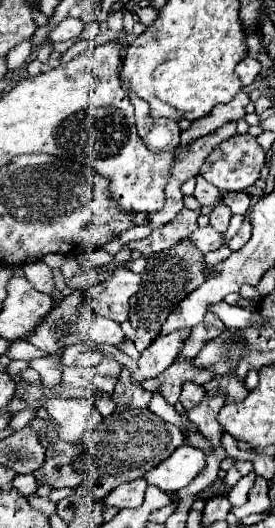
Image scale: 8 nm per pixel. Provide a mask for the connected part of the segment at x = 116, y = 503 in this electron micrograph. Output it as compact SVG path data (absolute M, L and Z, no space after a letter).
M135 479L131 483L123 483L111 491L109 497L103 499L105 507L115 507L115 509L125 509L125 507L139 507L143 503L147 489L145 479Z

